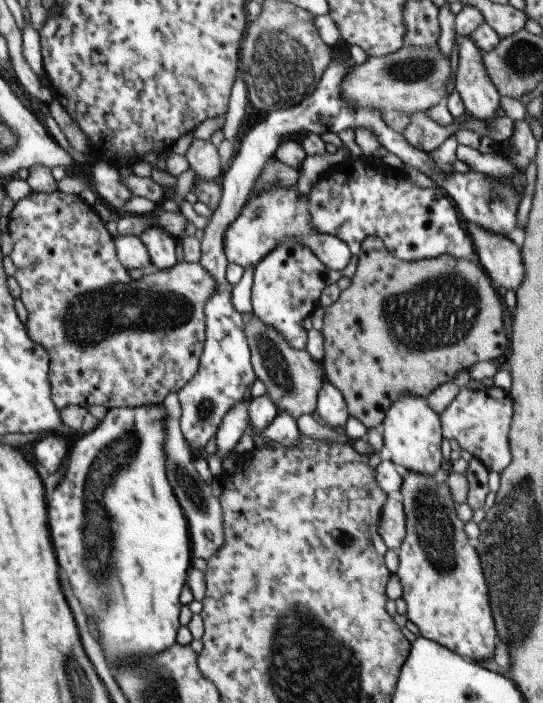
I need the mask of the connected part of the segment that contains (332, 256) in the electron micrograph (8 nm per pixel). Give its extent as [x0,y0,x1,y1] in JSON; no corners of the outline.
[222,185,350,270]

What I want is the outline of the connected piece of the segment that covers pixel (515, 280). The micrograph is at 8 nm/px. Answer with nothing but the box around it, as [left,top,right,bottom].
[465,221,523,290]

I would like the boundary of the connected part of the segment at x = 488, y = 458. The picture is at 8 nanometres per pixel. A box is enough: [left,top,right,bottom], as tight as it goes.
[438,387,511,474]

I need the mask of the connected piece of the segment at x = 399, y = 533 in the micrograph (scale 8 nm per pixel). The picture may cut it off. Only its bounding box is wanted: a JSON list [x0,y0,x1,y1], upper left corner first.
[377,497,404,552]

